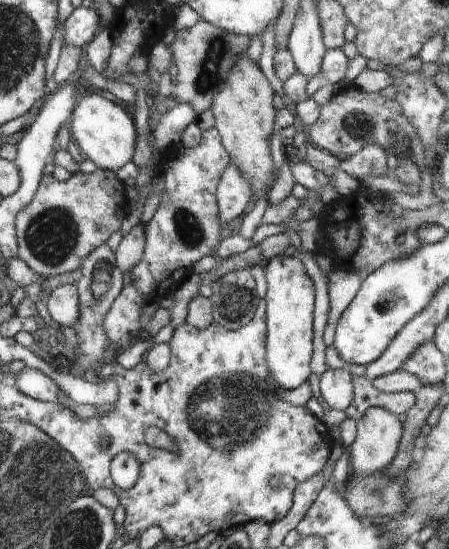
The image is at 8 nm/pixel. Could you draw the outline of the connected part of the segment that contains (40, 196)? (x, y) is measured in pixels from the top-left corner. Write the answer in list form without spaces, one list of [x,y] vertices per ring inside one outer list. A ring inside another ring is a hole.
[[[97,168],[91,173],[79,170],[66,181],[57,181],[52,175],[43,176],[33,202],[16,215],[20,247],[17,256],[40,276],[77,270],[82,258],[98,249],[120,228],[126,216],[126,200],[118,192],[124,192],[124,184],[111,170]]]

